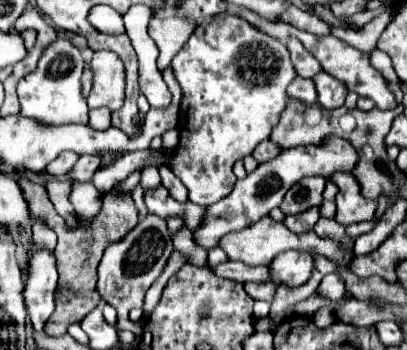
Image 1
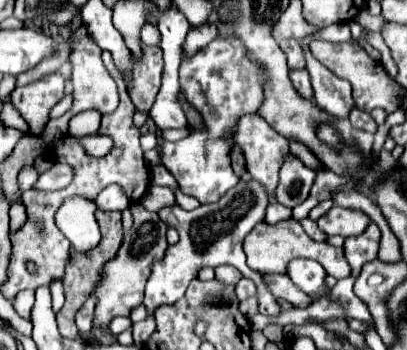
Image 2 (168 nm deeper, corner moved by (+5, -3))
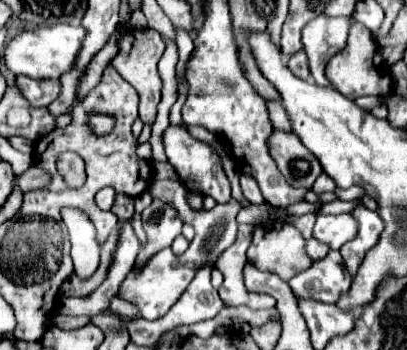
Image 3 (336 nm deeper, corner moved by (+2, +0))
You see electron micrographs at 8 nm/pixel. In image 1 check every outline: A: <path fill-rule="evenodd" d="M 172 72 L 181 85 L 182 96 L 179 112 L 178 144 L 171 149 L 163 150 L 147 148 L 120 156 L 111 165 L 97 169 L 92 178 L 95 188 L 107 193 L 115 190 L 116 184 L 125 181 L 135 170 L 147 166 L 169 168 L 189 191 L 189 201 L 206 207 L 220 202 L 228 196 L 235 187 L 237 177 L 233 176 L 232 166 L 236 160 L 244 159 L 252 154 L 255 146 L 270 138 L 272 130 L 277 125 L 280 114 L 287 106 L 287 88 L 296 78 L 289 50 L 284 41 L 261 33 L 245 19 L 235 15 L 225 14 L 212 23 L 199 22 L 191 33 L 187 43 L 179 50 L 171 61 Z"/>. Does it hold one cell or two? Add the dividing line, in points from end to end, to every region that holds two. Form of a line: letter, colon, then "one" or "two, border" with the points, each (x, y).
A: one

